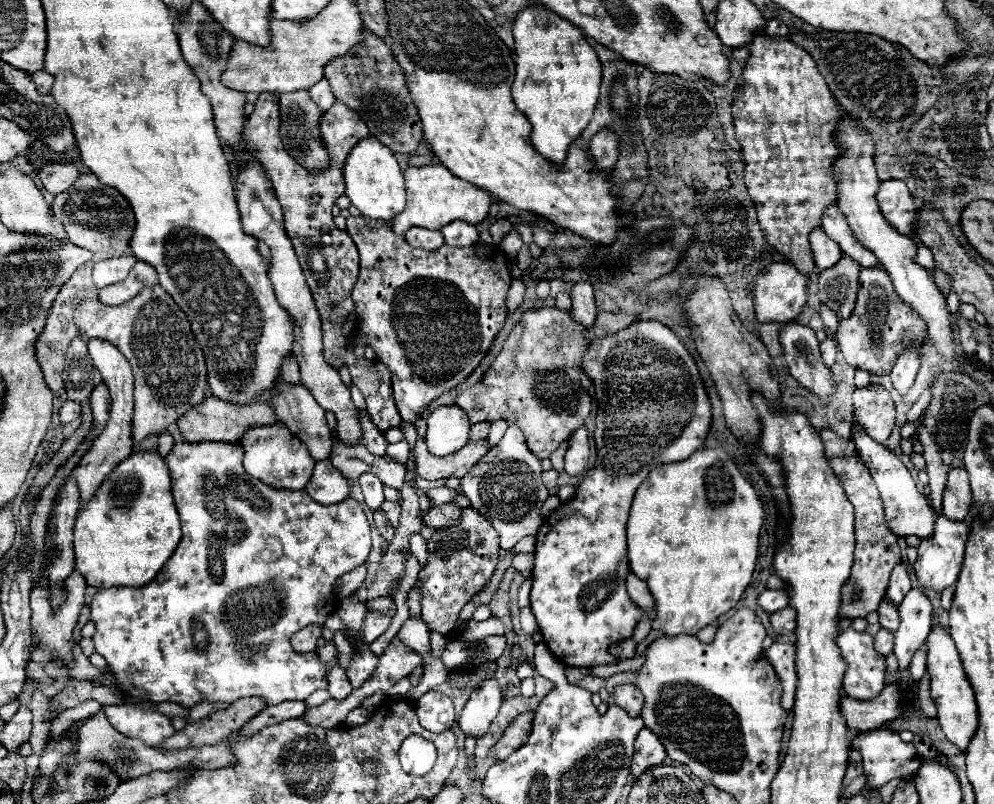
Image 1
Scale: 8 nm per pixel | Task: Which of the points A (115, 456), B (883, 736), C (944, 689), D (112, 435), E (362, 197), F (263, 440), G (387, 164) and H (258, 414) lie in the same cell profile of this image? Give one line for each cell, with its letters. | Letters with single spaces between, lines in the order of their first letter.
A D
B
C
E G
F
H

